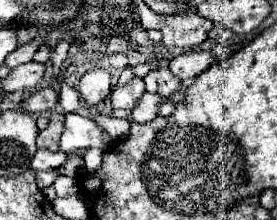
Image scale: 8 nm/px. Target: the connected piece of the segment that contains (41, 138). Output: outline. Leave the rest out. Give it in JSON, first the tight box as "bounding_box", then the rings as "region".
{"bounding_box":[37,112,65,150],"region":[[[53,112],[49,118],[49,126],[39,132],[37,136],[37,148],[45,148],[45,150],[59,150],[59,138],[63,132],[63,124],[65,124],[65,114],[61,112]]]}

